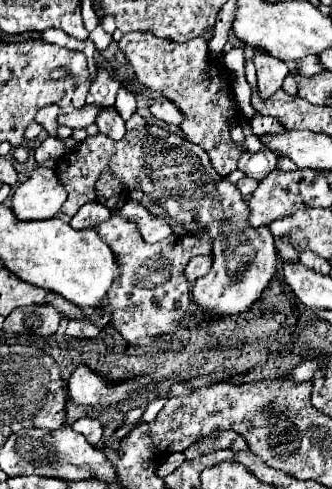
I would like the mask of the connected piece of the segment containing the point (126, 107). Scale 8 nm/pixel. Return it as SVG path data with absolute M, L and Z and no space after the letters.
M121 88L119 94L117 94L115 110L121 114L123 120L129 120L129 118L135 114L135 110L137 110L137 100L135 100L135 96L129 94L125 88Z

